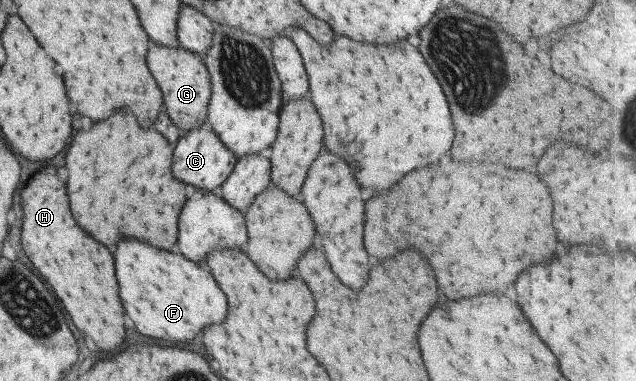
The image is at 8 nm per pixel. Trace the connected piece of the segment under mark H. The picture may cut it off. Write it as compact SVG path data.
M54 167L34 173L20 193L22 201L22 249L40 277L52 287L72 325L94 341L104 353L116 353L124 343L122 307L116 293L112 255L106 247L90 241L72 221L64 183L58 181Z

